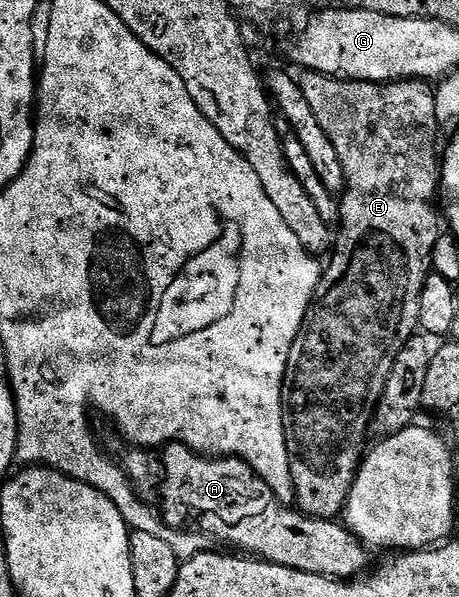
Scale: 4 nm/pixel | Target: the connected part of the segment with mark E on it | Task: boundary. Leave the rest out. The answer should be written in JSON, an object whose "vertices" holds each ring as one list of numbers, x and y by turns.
{"vertices":[[303,71,297,77,300,90,304,90,304,98,308,98,308,106,312,106,312,114,316,114,316,122,324,126,324,134,336,146,336,154,340,154,340,166,344,166,346,191,341,193,338,206,340,227,337,229,338,241,333,241,334,257,322,269,322,277,318,289,314,291,314,300,310,304,308,314,302,323,300,334,290,351,286,377,282,383,282,413,286,419,286,441,290,451,292,466,292,482,297,507,307,516,317,516,320,520,333,520,341,517,346,510,346,503,358,470,364,459,366,431,371,431,374,413,378,411,378,403,384,394,384,386,392,374,392,366,410,341,411,336,419,331,420,296,424,290,427,276,432,272,434,251,440,235,440,208,434,205,434,199,440,196,440,144,438,148,438,131,440,125,436,118,435,89,424,80,392,80,389,84,373,84,367,80,336,80,332,76,321,76,318,72]]}

